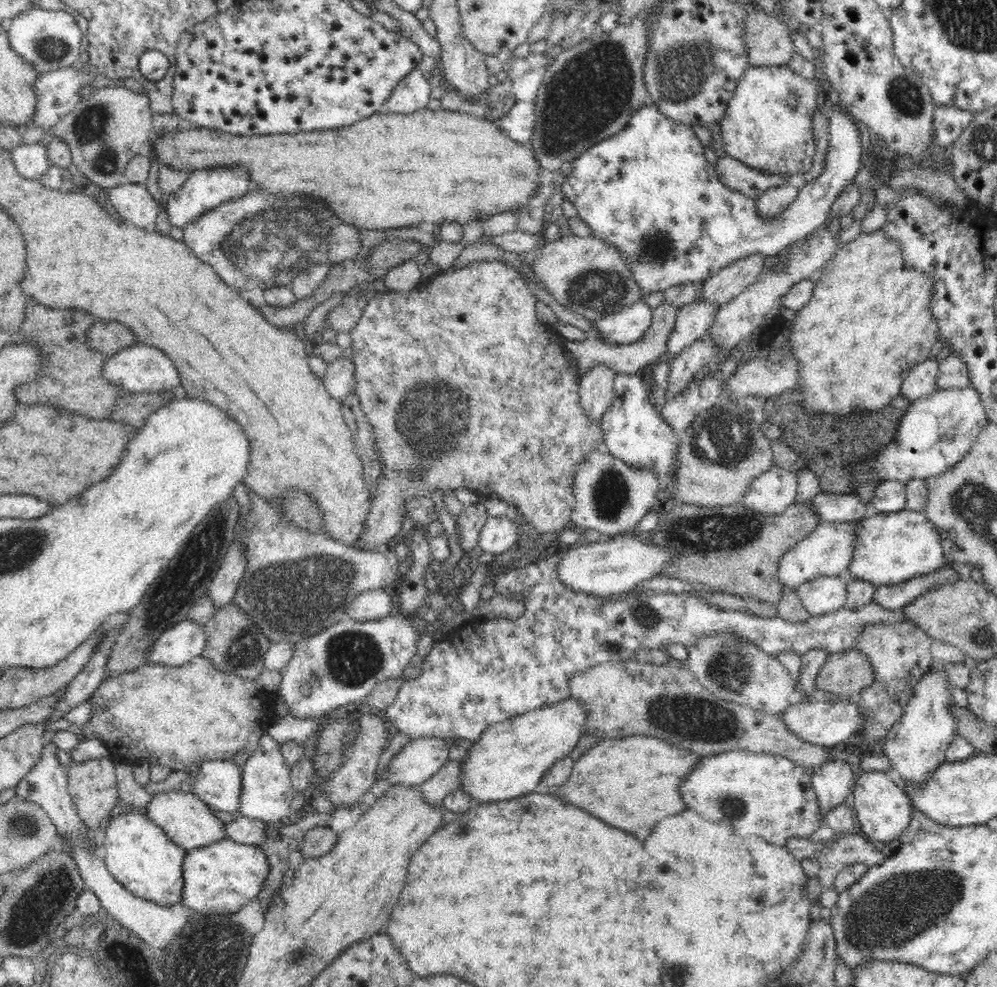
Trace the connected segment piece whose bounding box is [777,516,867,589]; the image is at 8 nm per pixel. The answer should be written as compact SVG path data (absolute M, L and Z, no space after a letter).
M867 516L862 520L850 523L823 523L818 526L809 535L806 535L798 544L792 546L778 561L777 577L783 586L798 588L804 582L808 582L816 577L846 577L850 561L854 558L854 544L856 544L855 532L860 522L864 522Z

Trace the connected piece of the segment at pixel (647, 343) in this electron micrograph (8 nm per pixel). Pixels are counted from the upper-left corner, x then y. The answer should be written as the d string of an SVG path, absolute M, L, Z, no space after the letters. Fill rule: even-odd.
M662 301L653 309L653 320L646 334L632 344L618 345L612 342L603 343L598 338L589 337L583 341L566 341L566 361L574 367L578 380L595 364L604 364L612 367L616 374L645 374L655 362L661 360L668 344L668 336L674 328L678 307L668 301Z

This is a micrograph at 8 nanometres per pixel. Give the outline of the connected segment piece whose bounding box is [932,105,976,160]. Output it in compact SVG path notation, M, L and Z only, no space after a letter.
M938 105L934 110L935 149L938 160L945 158L944 150L960 140L960 134L974 120L976 112L962 110L952 105Z

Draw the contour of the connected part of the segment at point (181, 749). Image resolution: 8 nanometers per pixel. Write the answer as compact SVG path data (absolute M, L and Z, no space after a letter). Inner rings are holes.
M200 655L177 667L143 663L138 670L102 681L90 701L94 712L92 718L82 726L86 736L100 739L110 748L122 748L112 752L124 758L128 764L162 764L172 771L186 770L193 778L205 761L233 760L238 752L250 756L258 748L260 738L267 734L267 727L274 717L270 716L270 706L275 706L277 697L274 692L258 689L253 679L245 680L226 673L210 659Z

